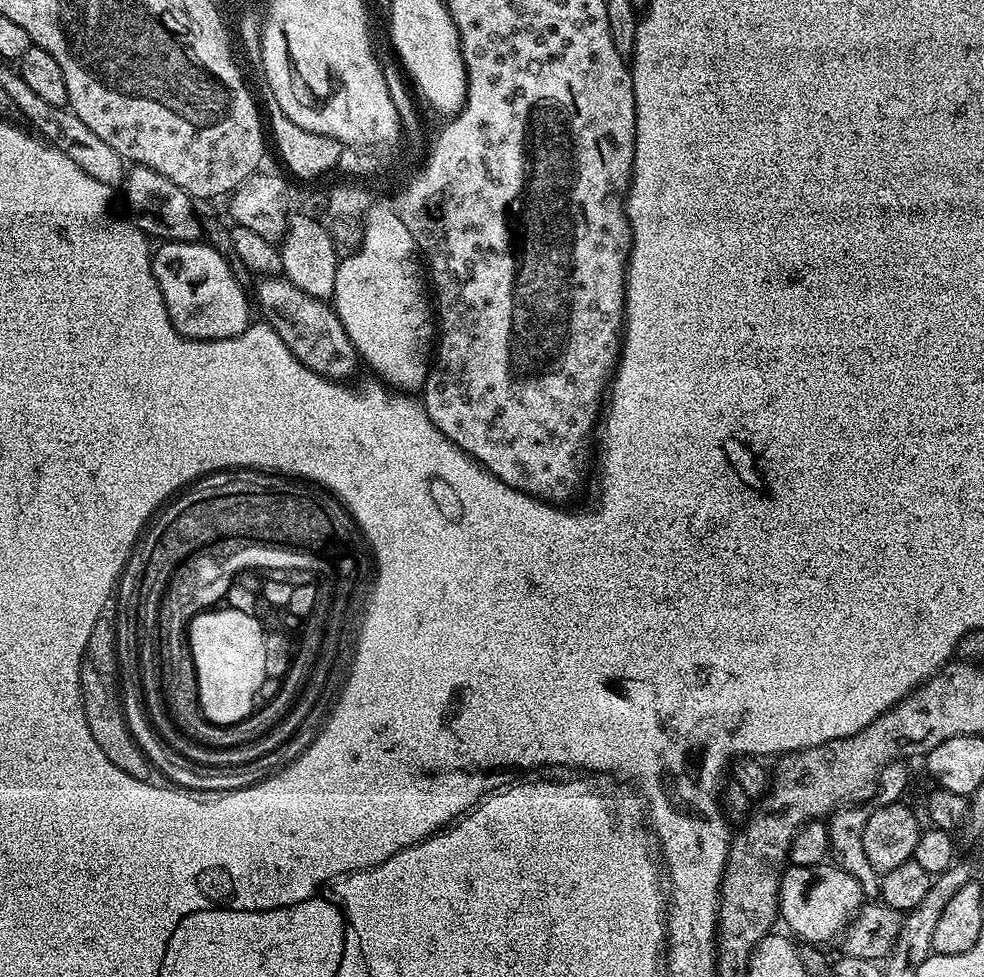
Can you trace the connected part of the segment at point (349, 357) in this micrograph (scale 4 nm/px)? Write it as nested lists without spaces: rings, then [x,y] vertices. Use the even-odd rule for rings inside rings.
[[[266,276],[258,286],[258,302],[265,323],[282,338],[291,353],[308,369],[340,382],[352,375],[358,357],[335,309],[327,302],[299,290],[283,276]]]

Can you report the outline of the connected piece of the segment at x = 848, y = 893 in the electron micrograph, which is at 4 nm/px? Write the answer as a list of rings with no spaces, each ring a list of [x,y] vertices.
[[[832,862],[814,866],[785,867],[780,877],[780,915],[787,931],[797,941],[817,946],[828,946],[852,923],[856,913],[865,903],[866,897],[858,878]]]

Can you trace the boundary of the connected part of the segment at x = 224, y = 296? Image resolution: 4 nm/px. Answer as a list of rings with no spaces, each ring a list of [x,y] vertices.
[[[165,240],[153,251],[152,273],[162,290],[162,298],[166,302],[166,314],[170,314],[170,322],[178,334],[191,340],[221,340],[241,336],[247,330],[248,296],[240,285],[238,277],[232,273],[228,260],[216,248],[211,248],[207,242]]]

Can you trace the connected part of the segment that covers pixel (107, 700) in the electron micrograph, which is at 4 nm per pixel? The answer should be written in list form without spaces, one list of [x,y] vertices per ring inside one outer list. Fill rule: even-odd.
[[[105,614],[94,622],[94,630],[90,630],[90,642],[86,642],[86,650],[80,663],[80,697],[86,714],[86,726],[90,726],[90,734],[94,734],[94,742],[102,749],[102,754],[118,766],[130,778],[138,778],[138,782],[146,782],[146,786],[169,787],[170,781],[163,772],[156,769],[146,754],[142,754],[140,741],[132,736],[126,726],[122,688],[118,683],[118,661],[116,658],[116,626],[111,615]]]

